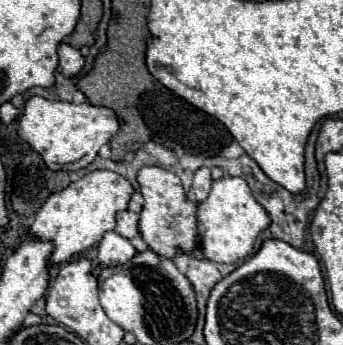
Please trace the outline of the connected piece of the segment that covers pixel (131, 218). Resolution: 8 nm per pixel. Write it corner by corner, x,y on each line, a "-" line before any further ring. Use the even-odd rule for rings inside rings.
120,211
116,215
116,233
126,239
134,239
138,235
138,213

